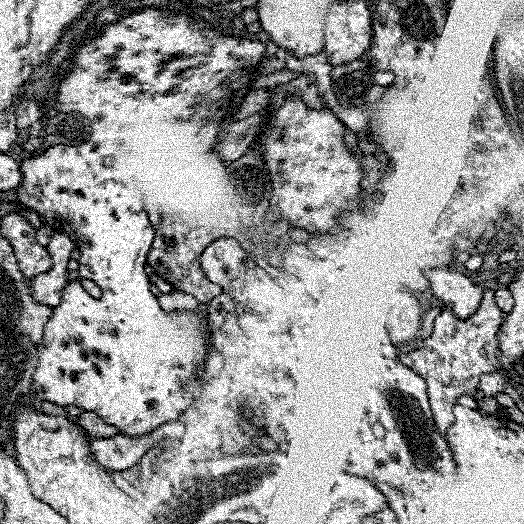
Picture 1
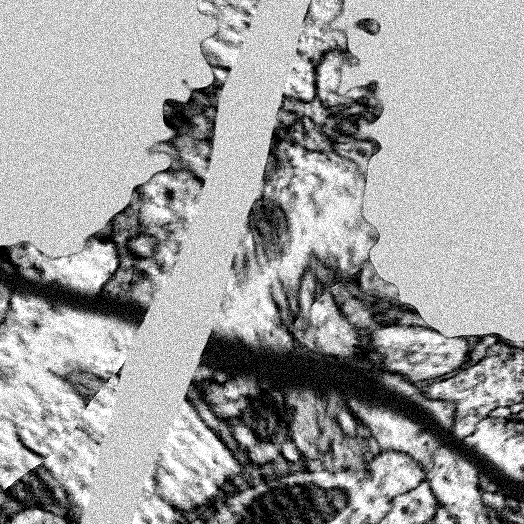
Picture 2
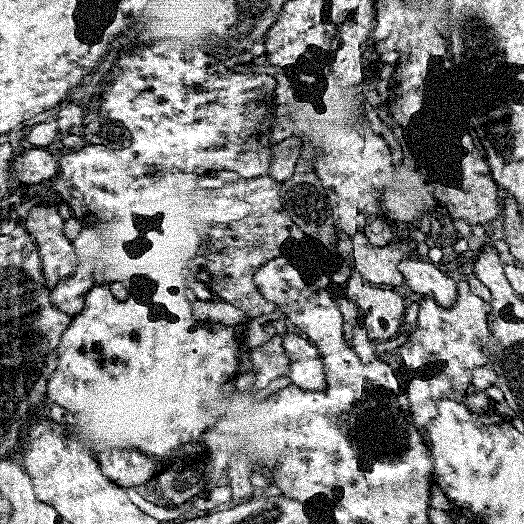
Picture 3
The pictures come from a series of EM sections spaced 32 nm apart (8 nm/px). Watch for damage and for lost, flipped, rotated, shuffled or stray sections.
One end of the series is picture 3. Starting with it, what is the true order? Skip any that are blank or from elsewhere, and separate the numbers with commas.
3, 1, 2

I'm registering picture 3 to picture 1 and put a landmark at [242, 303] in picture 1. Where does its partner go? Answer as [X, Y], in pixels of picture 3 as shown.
[296, 327]

